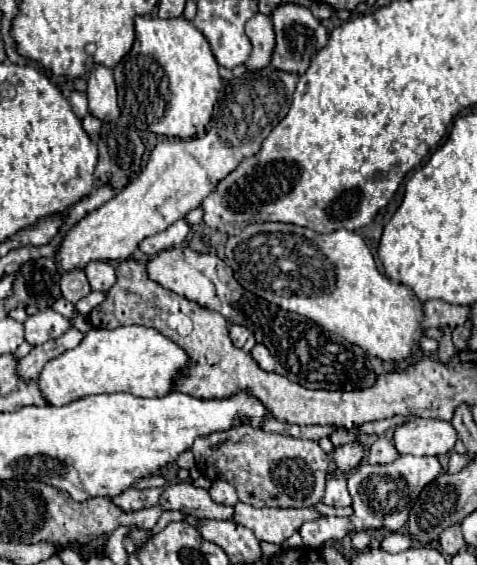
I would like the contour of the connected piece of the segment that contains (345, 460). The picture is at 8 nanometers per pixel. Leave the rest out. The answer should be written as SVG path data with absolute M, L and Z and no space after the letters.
M352 442L352 444L344 444L344 446L336 446L332 452L332 458L336 462L336 466L342 472L350 472L354 468L358 468L358 464L362 460L366 460L368 456L368 448L362 442Z

